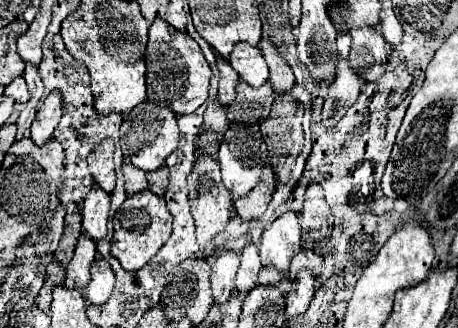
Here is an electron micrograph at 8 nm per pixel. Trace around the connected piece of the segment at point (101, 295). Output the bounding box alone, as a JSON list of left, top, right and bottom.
[84,259,116,305]

